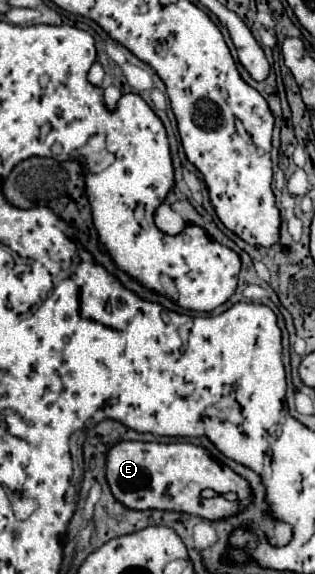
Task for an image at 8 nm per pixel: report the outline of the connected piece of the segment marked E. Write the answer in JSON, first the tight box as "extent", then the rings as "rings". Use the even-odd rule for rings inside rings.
{"extent":[107,442,253,520],"rings":[[[119,442],[109,450],[107,458],[107,482],[113,490],[113,496],[133,510],[177,510],[201,516],[205,520],[223,520],[235,516],[239,512],[237,502],[225,500],[223,494],[237,492],[239,500],[245,500],[253,494],[249,482],[235,474],[229,466],[211,458],[211,454],[203,446],[171,442]],[[163,490],[171,492],[171,498],[163,496]],[[203,490],[213,490],[217,496],[203,498]]]}

